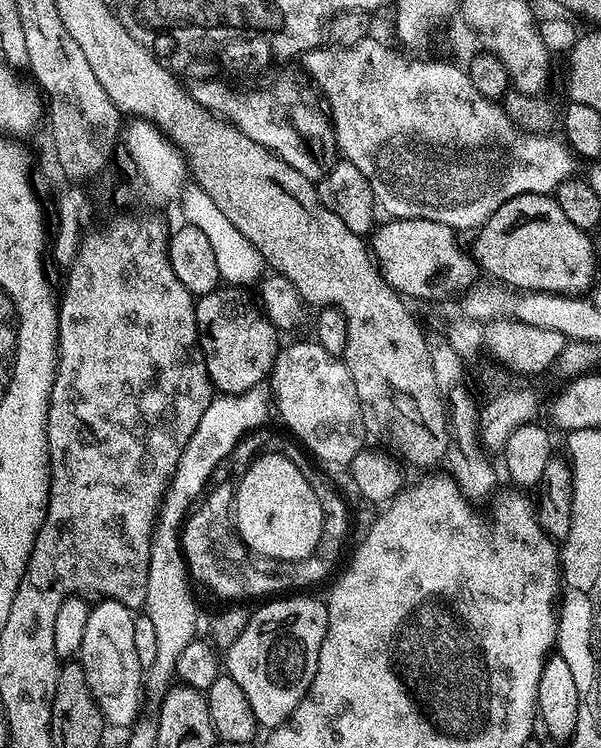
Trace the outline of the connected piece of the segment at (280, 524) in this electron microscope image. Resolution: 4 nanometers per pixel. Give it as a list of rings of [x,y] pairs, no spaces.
[[[265,451],[264,456],[260,456],[248,469],[244,472],[244,477],[240,480],[240,485],[234,488],[234,523],[236,531],[241,540],[244,541],[245,546],[249,548],[253,553],[256,552],[260,556],[269,556],[272,560],[304,560],[307,561],[309,557],[315,552],[318,546],[318,538],[322,534],[322,511],[319,505],[317,497],[314,495],[314,490],[310,490],[310,484],[302,478],[302,470],[298,470],[294,466],[294,462],[290,462],[290,459],[279,456],[278,453],[272,453]]]

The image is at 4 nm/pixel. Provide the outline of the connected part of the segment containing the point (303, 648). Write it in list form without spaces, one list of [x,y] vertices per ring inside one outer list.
[[[312,596],[272,600],[249,615],[246,630],[242,630],[238,642],[226,650],[226,672],[242,686],[261,729],[281,727],[308,693],[327,629],[327,603]]]

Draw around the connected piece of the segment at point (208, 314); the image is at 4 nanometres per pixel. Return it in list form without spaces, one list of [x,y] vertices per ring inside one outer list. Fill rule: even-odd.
[[[221,286],[196,300],[200,349],[213,389],[220,394],[245,392],[263,385],[276,365],[278,329],[265,315],[263,307],[246,293],[243,287]]]

